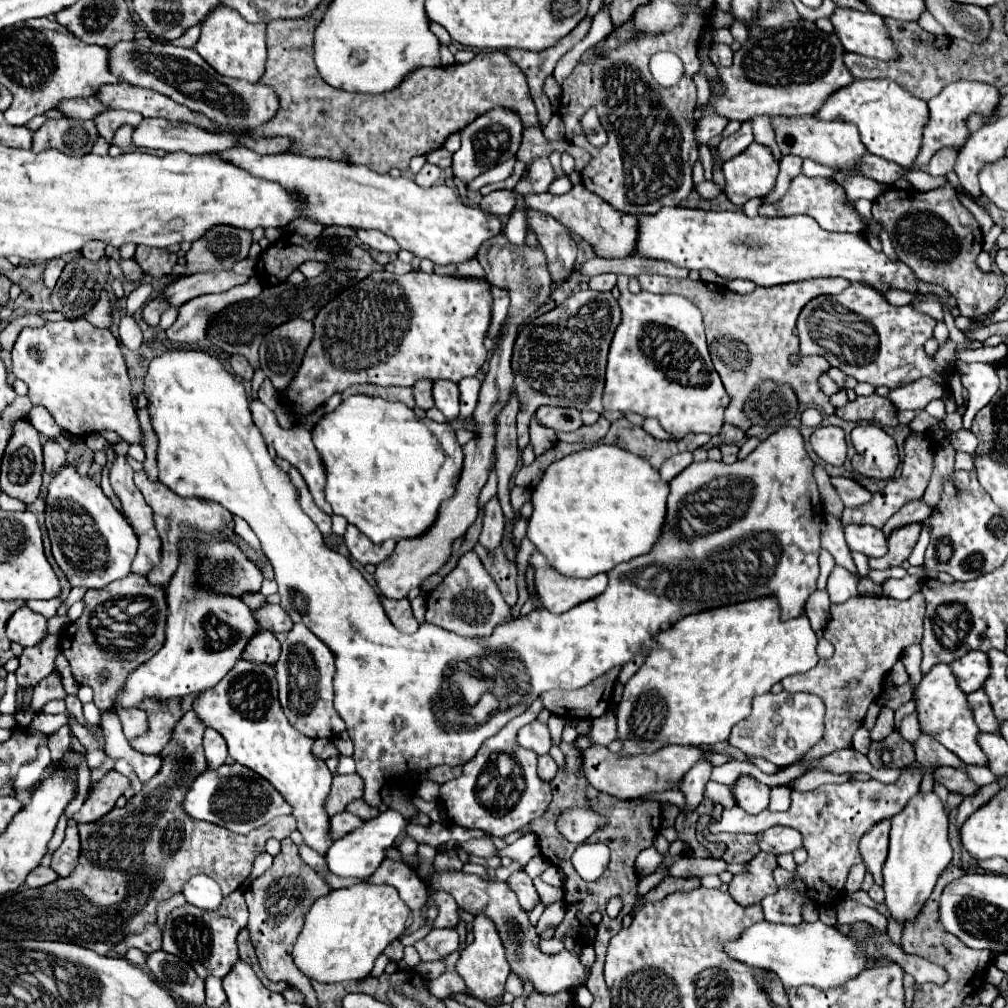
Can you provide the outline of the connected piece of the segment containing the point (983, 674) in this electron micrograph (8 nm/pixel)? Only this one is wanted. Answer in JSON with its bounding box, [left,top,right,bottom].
[950,651,990,693]

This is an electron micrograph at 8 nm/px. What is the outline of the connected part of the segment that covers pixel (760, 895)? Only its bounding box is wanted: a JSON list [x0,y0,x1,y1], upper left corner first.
[728,851,778,907]

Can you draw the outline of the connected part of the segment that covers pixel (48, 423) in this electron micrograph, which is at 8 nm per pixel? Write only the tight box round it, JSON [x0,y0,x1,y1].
[28,405,60,439]

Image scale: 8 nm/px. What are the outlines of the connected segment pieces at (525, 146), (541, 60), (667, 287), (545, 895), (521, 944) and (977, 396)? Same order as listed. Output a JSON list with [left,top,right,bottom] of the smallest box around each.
[[516,127,566,165],[504,19,592,129],[638,275,850,429],[534,877,564,907],[428,871,590,995],[956,361,1000,430]]

